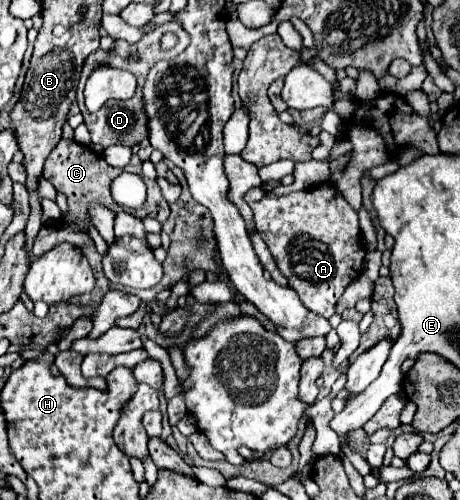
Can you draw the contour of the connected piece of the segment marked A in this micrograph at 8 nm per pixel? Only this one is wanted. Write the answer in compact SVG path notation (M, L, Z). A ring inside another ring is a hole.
M330 180L286 196L266 194L262 200L252 202L250 208L256 228L278 270L286 276L288 286L298 292L300 302L310 312L330 318L346 286L362 272L366 248L362 244L358 212Z

